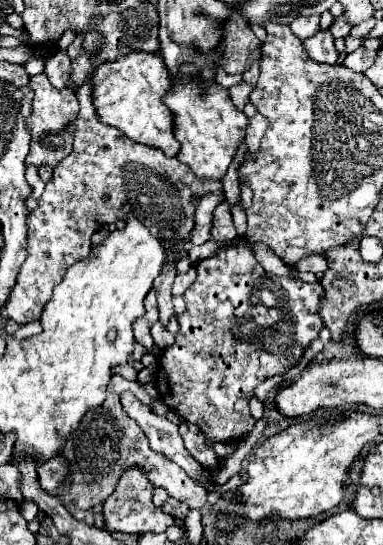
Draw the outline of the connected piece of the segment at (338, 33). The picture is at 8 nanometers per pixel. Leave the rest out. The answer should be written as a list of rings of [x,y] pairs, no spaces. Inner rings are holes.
[[[339,16],[330,27],[330,32],[334,38],[346,38],[348,32],[350,32],[350,28],[352,28],[352,24],[344,16]]]

